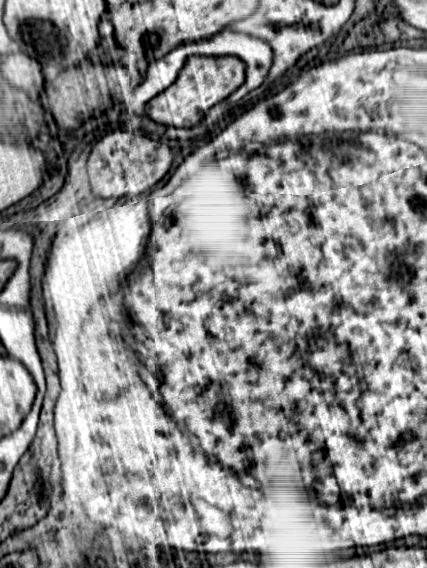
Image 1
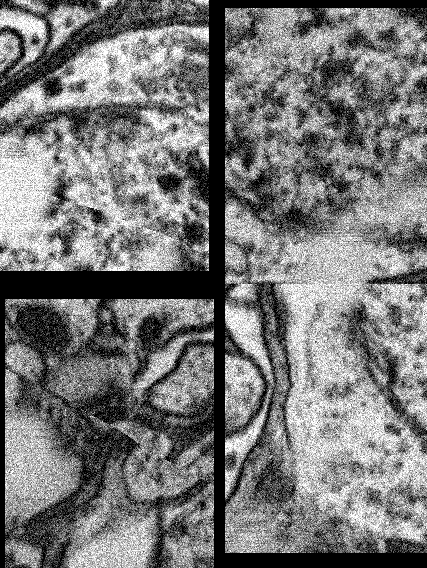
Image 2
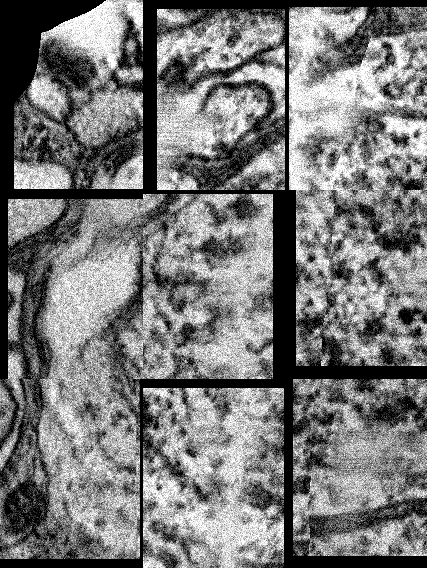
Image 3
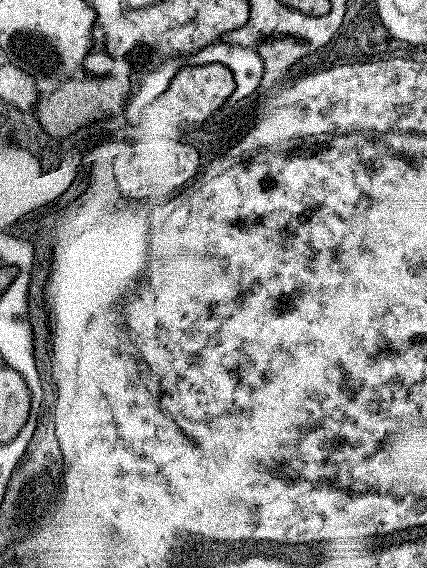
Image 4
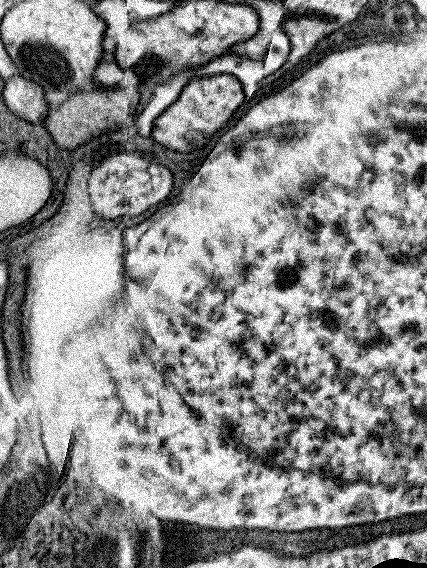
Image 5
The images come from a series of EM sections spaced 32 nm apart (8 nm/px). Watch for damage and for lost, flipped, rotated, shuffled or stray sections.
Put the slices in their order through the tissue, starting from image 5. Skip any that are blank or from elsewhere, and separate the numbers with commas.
5, 4, 3, 2, 1

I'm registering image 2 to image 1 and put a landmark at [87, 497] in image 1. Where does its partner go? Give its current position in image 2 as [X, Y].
[317, 493]

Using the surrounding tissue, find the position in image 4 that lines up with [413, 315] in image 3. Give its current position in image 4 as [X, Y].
[424, 340]

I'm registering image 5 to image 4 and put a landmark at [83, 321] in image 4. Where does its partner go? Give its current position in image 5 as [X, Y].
[59, 343]

